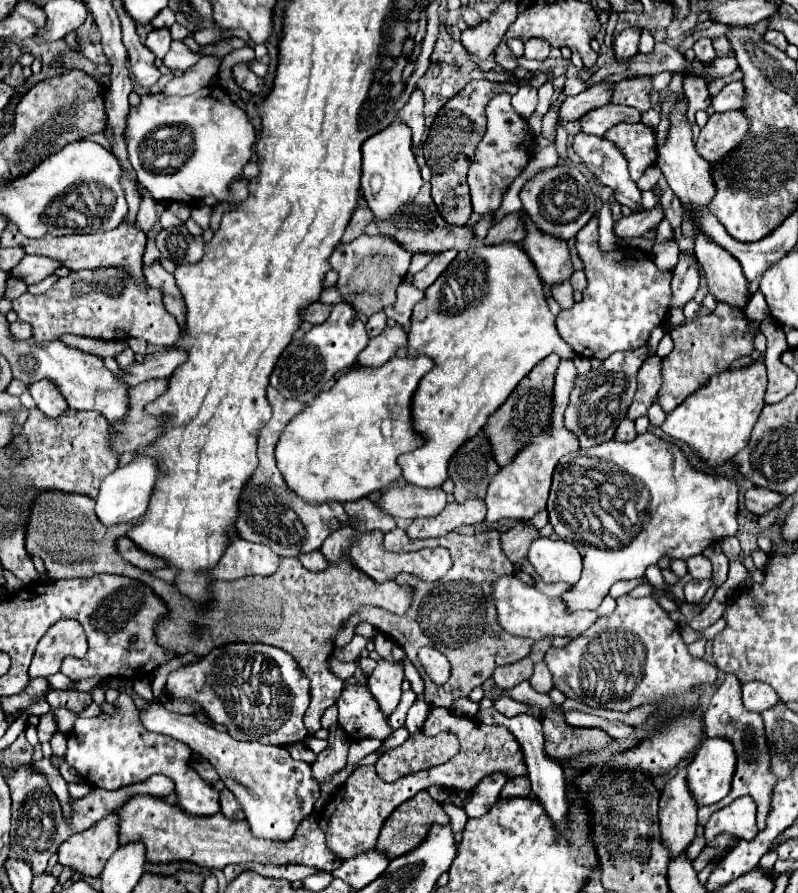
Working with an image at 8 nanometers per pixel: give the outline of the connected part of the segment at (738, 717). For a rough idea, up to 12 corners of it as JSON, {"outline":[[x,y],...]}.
{"outline":[[727,674],[705,712],[707,736],[729,738],[737,770],[727,798],[699,806],[699,824],[739,796],[765,828],[775,774],[761,714]]}

